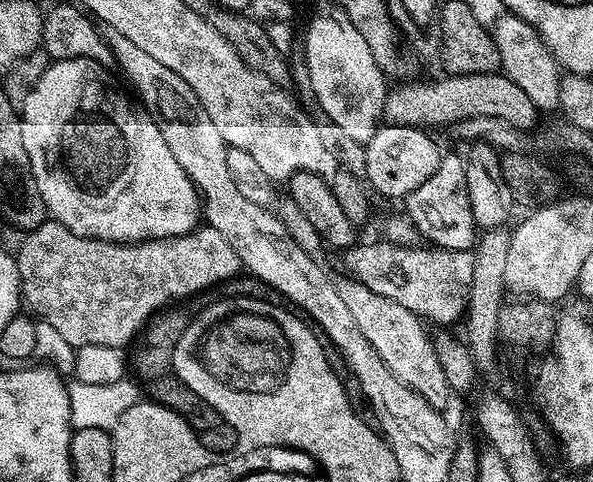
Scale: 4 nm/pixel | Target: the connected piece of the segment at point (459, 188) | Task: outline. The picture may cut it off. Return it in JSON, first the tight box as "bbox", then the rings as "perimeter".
{"bbox":[404,152,476,251],"perimeter":[[[447,152],[441,163],[436,167],[436,171],[432,171],[432,176],[425,183],[420,183],[420,187],[416,187],[416,191],[412,191],[404,199],[405,216],[410,218],[410,222],[414,224],[414,228],[418,230],[423,238],[427,237],[431,246],[440,249],[453,249],[455,251],[470,251],[476,245],[476,226],[472,209],[468,203],[468,187],[464,179],[464,171],[466,170],[466,162],[461,156],[458,157],[454,153]]]}

